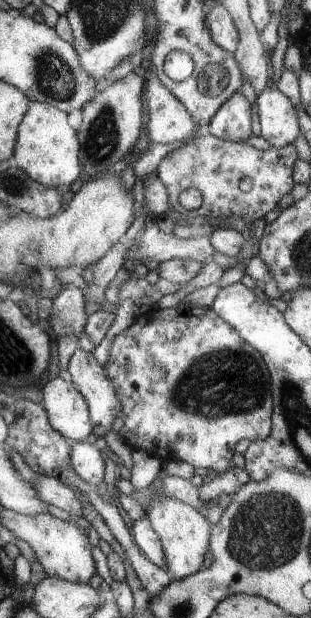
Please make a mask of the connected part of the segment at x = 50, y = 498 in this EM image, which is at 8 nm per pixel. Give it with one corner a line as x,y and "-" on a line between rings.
45,475
36,476
36,486
33,488
44,502
58,507
70,514
81,514
82,502
73,492
72,488
63,485
56,477

